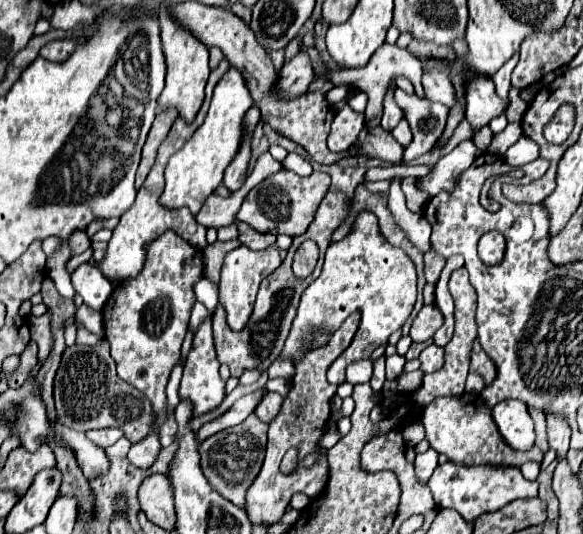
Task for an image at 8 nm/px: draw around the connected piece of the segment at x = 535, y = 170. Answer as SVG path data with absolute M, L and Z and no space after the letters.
M537 159L537 161L529 163L529 165L525 165L525 179L523 179L523 183L531 183L531 181L543 177L547 167L549 167L547 159Z

